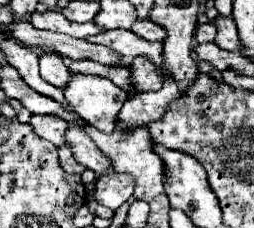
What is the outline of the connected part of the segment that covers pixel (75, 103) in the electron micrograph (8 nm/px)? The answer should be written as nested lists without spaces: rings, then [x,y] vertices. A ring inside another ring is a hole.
[[[72,73],[66,87],[62,87],[64,99],[70,107],[96,129],[110,133],[122,103],[128,99],[128,93],[120,87],[114,87],[110,79],[98,75],[78,75]]]

